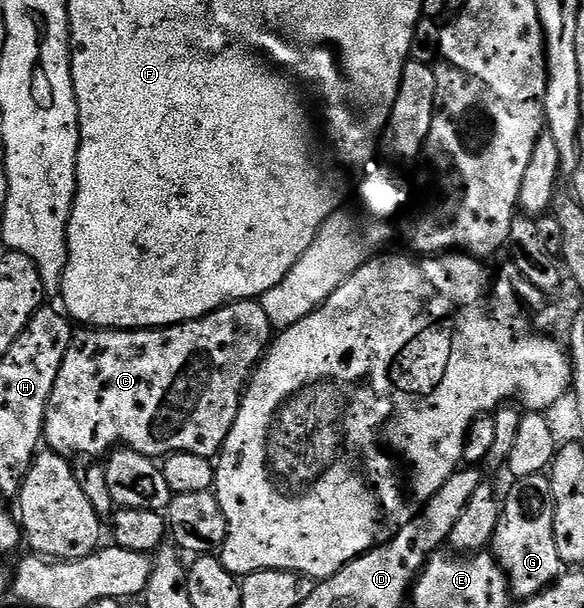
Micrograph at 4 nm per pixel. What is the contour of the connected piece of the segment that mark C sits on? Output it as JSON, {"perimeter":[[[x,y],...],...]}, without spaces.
{"perimeter":[[[259,299],[236,300],[232,304],[225,304],[217,312],[212,312],[200,320],[188,320],[184,324],[172,324],[168,328],[77,331],[66,350],[66,358],[62,358],[62,370],[58,370],[54,390],[50,390],[50,402],[46,406],[44,418],[43,443],[51,451],[57,452],[58,455],[65,458],[104,458],[117,446],[132,448],[138,454],[153,458],[173,456],[176,452],[198,454],[209,458],[215,457],[234,426],[234,418],[238,418],[240,399],[244,397],[244,389],[248,387],[252,373],[255,372],[257,364],[263,360],[265,352],[268,351],[268,345],[272,343],[273,339],[272,323],[270,318],[266,318],[266,310],[262,310]]]}

